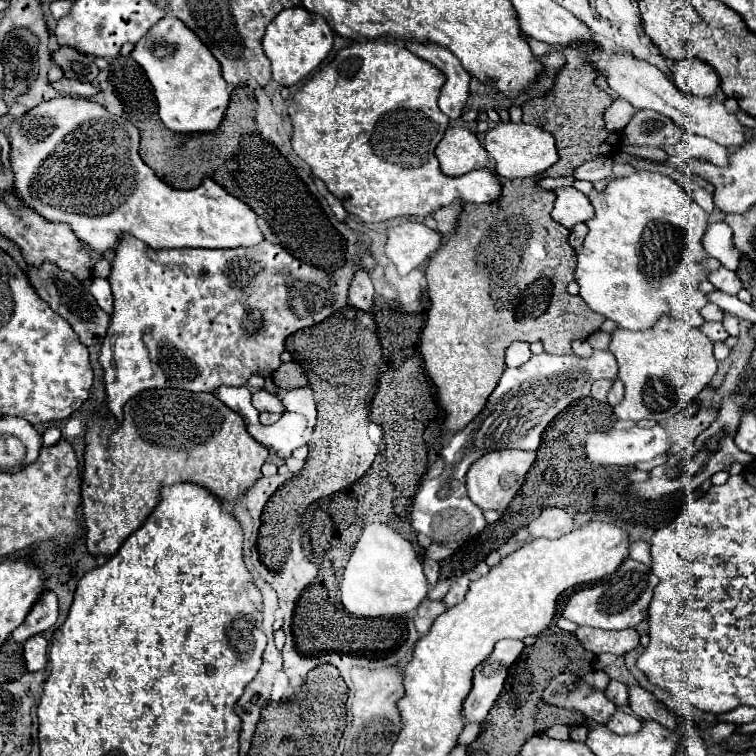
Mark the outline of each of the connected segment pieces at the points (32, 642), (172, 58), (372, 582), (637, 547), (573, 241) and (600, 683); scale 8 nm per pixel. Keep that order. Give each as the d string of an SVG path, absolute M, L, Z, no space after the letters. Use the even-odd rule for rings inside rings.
M36 634L24 642L24 658L26 658L26 668L30 672L38 672L38 670L46 668L48 642L42 634Z
M172 14L156 22L148 34L134 46L132 58L144 70L158 100L160 120L172 132L212 132L222 122L224 110L230 102L228 84L222 78L218 60L192 34L184 22Z
M368 524L366 530L362 530L362 536L356 542L354 554L348 560L348 576L352 578L342 582L342 604L344 608L354 616L366 616L366 618L380 618L380 616L400 616L414 612L420 602L428 594L428 582L422 570L422 564L418 560L418 554L414 546L402 538L398 532L394 532L388 524Z
M632 542L630 544L630 558L636 560L636 562L644 562L644 564L652 566L650 544L646 544L646 542Z
M586 224L576 226L576 228L570 232L570 246L572 246L574 250L580 250L580 248L582 248L582 242L584 242L584 238L586 238L586 234L588 234Z
M593 670L581 678L599 690L604 690L610 682L610 678L603 670Z

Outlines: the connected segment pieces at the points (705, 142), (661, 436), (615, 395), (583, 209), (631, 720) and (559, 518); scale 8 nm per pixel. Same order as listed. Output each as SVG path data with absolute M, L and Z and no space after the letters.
M684 134L674 150L682 160L708 160L716 166L726 166L728 162L728 150L724 146L696 134Z
M656 424L654 428L640 428L632 426L628 430L606 430L606 432L592 432L586 440L584 452L588 462L598 466L634 466L638 462L650 462L658 454L668 452L670 438L668 432Z
M614 380L614 386L610 388L610 392L608 392L608 404L610 406L616 406L616 404L620 404L622 402L622 398L624 398L624 384L622 384L622 380Z
M556 188L556 202L554 202L554 212L552 218L572 230L576 224L586 222L594 216L594 206L586 198L586 194L578 192L576 188Z
M616 710L614 718L608 722L608 728L616 734L636 734L642 730L642 720L624 710Z
M546 508L526 528L530 532L530 538L558 538L562 534L568 534L574 528L574 524L568 512Z

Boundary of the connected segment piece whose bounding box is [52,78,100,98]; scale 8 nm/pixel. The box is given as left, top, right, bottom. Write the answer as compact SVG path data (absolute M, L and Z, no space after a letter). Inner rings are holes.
M62 78L58 82L52 84L56 90L60 92L66 92L66 94L72 94L72 96L84 96L84 98L92 98L94 94L100 92L100 88L92 86L92 84L86 84L86 82L74 82L74 80L68 80L68 78Z

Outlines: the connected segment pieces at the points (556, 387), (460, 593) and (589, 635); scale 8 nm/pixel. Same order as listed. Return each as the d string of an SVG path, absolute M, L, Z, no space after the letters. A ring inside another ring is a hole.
M594 350L590 358L570 356L532 356L520 368L506 368L496 390L490 394L484 410L466 428L458 430L450 442L442 448L442 460L446 464L444 472L434 480L424 480L416 494L412 496L412 506L408 506L408 522L416 532L432 538L432 542L448 546L452 550L460 548L466 538L482 532L486 520L482 510L468 498L466 492L466 472L468 468L486 452L500 448L518 450L538 450L544 428L574 400L586 398L590 394L592 382L600 378L616 378L616 358L610 350Z
M466 572L466 574L462 574L454 584L452 584L452 588L450 588L450 592L444 596L444 602L446 602L446 606L456 606L458 602L462 602L464 600L464 596L466 596L466 590L468 590L468 586L470 586L470 574Z
M578 628L576 630L576 638L580 640L580 644L594 652L594 654L616 654L616 656L624 656L626 652L634 650L640 640L638 640L638 632L634 628L630 630L598 630L598 628Z

